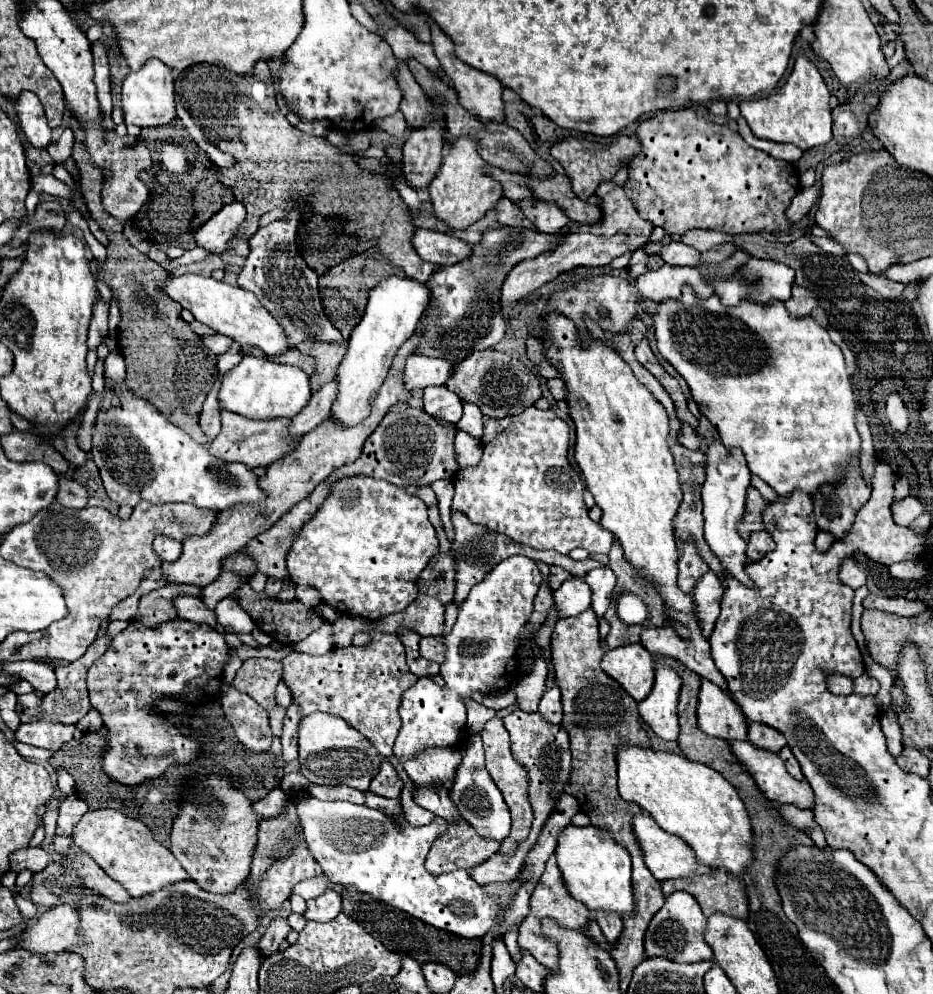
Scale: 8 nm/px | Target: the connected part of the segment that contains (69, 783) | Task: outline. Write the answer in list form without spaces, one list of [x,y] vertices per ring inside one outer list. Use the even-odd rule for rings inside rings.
[[[63,768],[57,770],[57,788],[59,788],[63,794],[67,794],[67,796],[69,796],[69,792],[73,792],[73,788],[75,788],[75,780],[73,780]]]

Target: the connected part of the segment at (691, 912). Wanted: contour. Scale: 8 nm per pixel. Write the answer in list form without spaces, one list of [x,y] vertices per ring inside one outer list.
[[[673,892],[667,896],[665,906],[653,916],[647,934],[645,934],[645,954],[647,956],[665,956],[675,962],[701,962],[713,958],[713,950],[703,938],[703,926],[707,918],[701,912],[699,902],[687,892]]]

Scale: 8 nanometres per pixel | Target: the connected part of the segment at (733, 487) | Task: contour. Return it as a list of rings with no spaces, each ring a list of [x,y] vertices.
[[[713,440],[705,454],[705,482],[701,486],[701,500],[703,500],[703,516],[705,516],[705,540],[711,546],[711,550],[719,556],[725,572],[729,572],[733,578],[743,582],[745,586],[757,588],[751,578],[745,574],[747,564],[747,542],[739,536],[737,524],[745,510],[745,492],[749,488],[751,472],[747,468],[747,462],[739,448],[727,450],[719,440]]]

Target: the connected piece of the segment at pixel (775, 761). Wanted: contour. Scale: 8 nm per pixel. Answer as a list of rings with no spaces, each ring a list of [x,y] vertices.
[[[729,742],[737,760],[747,766],[751,776],[755,778],[759,790],[767,794],[771,802],[777,804],[793,804],[797,808],[813,808],[813,790],[803,780],[795,780],[783,766],[779,754],[771,754],[753,746],[751,742]]]

